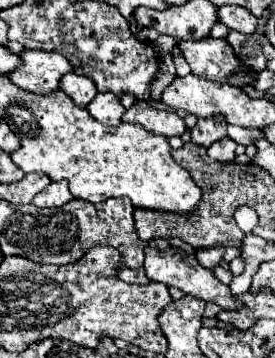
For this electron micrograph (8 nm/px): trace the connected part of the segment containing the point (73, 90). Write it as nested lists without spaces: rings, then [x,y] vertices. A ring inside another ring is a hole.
[[[70,72],[70,76],[62,76],[62,90],[78,104],[88,106],[88,102],[98,94],[94,80],[80,76],[76,72]]]

